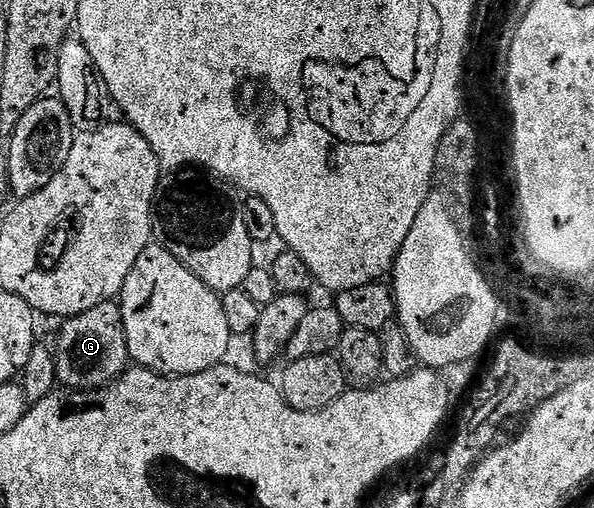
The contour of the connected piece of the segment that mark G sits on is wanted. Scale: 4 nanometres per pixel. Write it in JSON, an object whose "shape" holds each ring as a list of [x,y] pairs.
{"shape":[[[120,303],[100,304],[64,321],[65,329],[57,340],[61,353],[54,357],[56,381],[72,391],[90,391],[112,384],[130,365],[127,334]]]}

